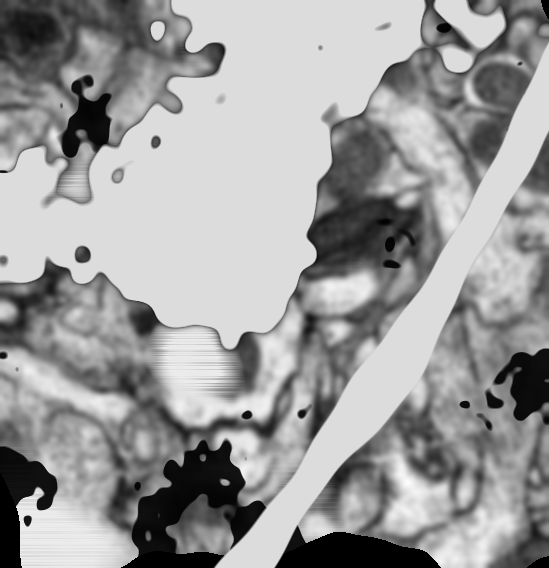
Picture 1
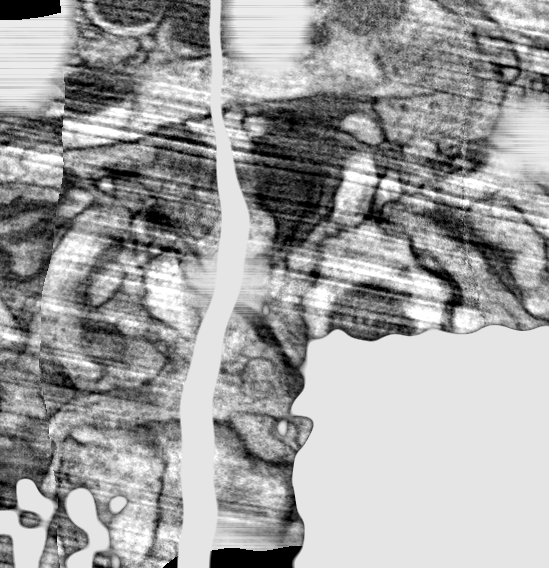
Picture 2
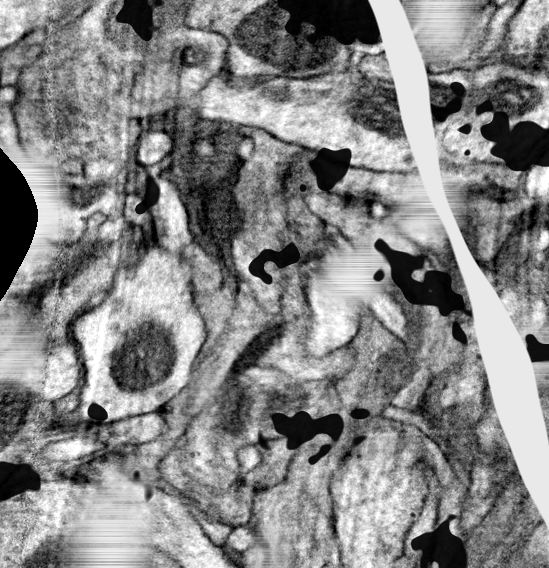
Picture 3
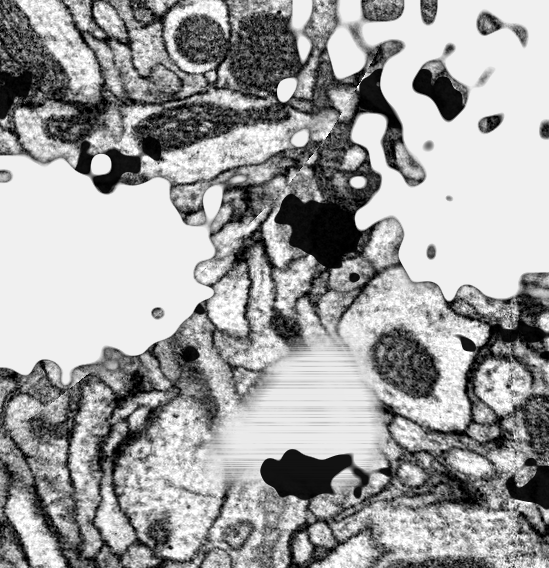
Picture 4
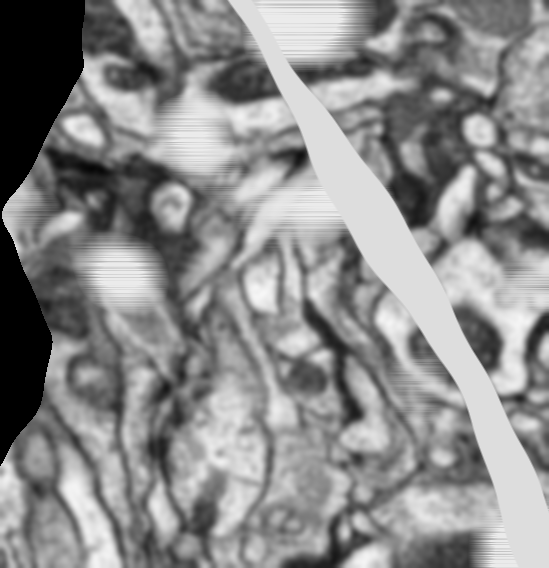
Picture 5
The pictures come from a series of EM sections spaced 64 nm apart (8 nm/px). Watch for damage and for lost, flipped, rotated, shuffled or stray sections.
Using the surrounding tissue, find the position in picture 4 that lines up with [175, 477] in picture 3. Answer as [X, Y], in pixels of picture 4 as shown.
[380, 481]

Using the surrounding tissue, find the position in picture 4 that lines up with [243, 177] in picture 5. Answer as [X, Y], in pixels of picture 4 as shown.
[189, 215]

